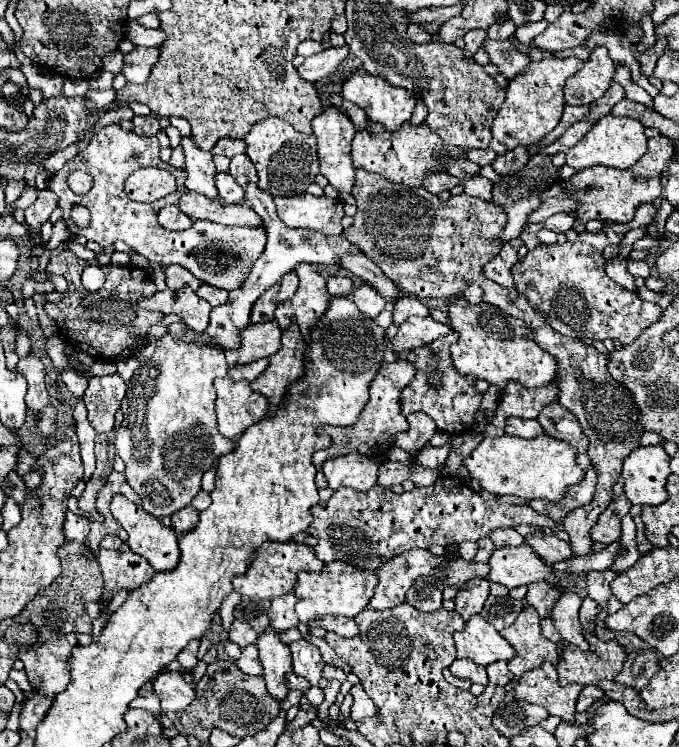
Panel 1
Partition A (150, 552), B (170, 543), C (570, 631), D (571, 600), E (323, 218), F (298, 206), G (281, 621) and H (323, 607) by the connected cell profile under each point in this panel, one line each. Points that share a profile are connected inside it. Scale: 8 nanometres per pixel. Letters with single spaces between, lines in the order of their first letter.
A B
C D
E F
G
H

